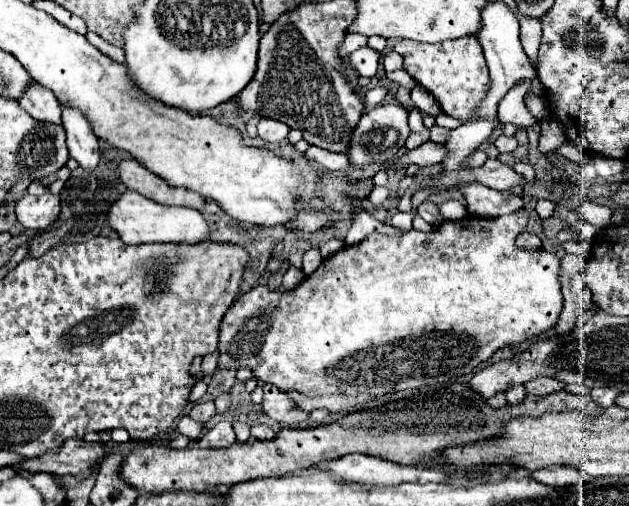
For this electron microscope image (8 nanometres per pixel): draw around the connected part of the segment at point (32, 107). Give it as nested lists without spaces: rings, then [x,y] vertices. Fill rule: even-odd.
[[[31,81],[23,89],[23,95],[17,101],[19,101],[21,109],[25,109],[35,119],[57,123],[57,125],[61,123],[61,105],[47,87]]]

